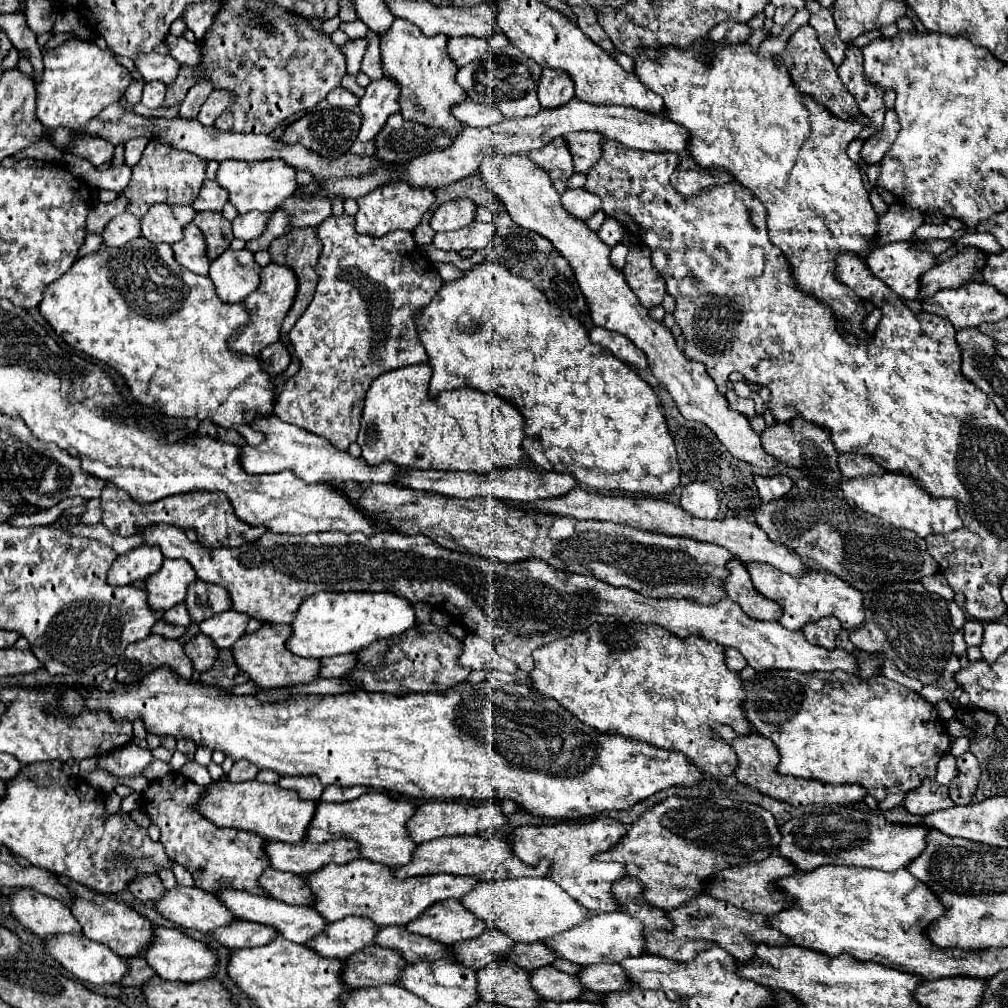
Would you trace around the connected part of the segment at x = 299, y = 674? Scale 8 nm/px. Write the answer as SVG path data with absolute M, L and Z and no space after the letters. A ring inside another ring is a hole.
M264 623L258 631L246 633L232 647L232 655L234 655L238 669L244 671L262 689L290 687L290 685L310 683L310 681L318 679L320 661L304 659L304 657L290 653L284 645L286 637L290 637L290 625L274 625L274 623Z

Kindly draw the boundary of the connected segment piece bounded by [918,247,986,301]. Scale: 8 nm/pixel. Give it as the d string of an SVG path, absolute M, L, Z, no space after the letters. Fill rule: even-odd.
M966 247L958 251L950 261L940 263L938 267L928 269L920 281L920 295L918 301L934 295L940 289L958 289L972 281L976 269L982 269L986 255L980 249Z

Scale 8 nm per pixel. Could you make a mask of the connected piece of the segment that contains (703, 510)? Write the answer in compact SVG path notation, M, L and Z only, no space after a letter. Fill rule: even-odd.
M708 483L686 485L682 495L680 495L680 505L692 517L700 517L700 519L716 519L718 509L720 509L716 489Z

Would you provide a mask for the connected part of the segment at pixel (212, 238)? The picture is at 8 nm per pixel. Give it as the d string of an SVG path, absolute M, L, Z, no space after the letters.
M198 213L194 217L194 225L204 233L206 239L206 257L212 261L222 251L230 247L232 237L232 225L228 219L224 219L222 213Z

